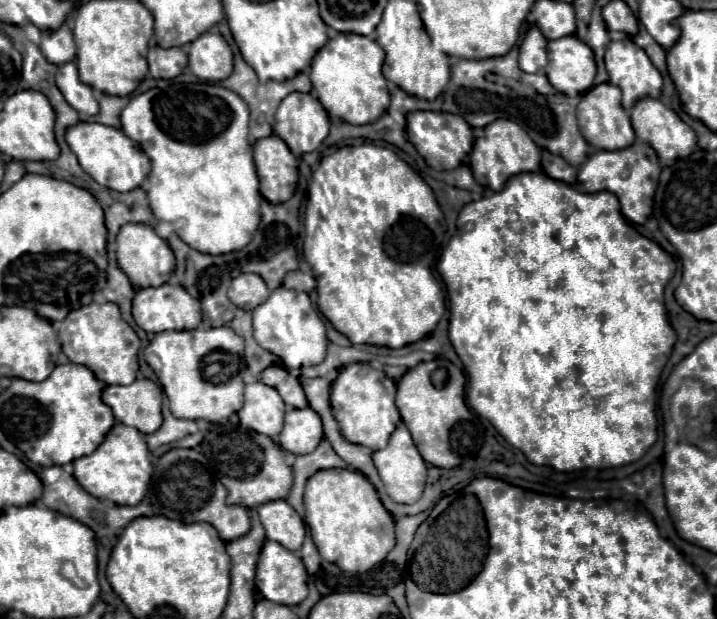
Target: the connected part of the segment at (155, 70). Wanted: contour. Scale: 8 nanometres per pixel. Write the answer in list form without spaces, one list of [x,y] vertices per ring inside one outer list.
[[[152,46],[148,50],[148,66],[150,66],[150,74],[152,78],[164,78],[164,80],[172,80],[178,74],[182,74],[182,70],[186,68],[186,50],[184,48],[160,48],[160,46]]]

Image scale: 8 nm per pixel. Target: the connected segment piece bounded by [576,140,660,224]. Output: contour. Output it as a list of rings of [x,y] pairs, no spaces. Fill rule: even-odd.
[[[636,140],[632,146],[616,152],[594,152],[578,170],[576,188],[580,192],[602,192],[608,190],[618,196],[622,204],[622,214],[632,224],[644,224],[650,216],[650,206],[654,198],[654,190],[660,176],[658,156],[652,146]]]

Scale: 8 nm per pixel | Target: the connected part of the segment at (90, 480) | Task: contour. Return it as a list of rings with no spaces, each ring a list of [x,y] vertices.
[[[114,424],[100,448],[96,448],[96,452],[78,458],[72,464],[74,478],[86,492],[100,500],[110,500],[114,504],[138,504],[143,500],[152,476],[148,446],[136,428],[126,424]]]

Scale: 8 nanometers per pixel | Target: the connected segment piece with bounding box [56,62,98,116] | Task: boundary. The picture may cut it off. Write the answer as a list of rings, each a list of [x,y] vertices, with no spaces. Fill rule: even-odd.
[[[66,62],[66,64],[62,64],[58,68],[56,86],[60,88],[66,102],[74,110],[78,110],[80,114],[86,114],[86,116],[98,114],[98,102],[96,102],[96,98],[92,94],[92,88],[88,84],[80,82],[74,62]]]

